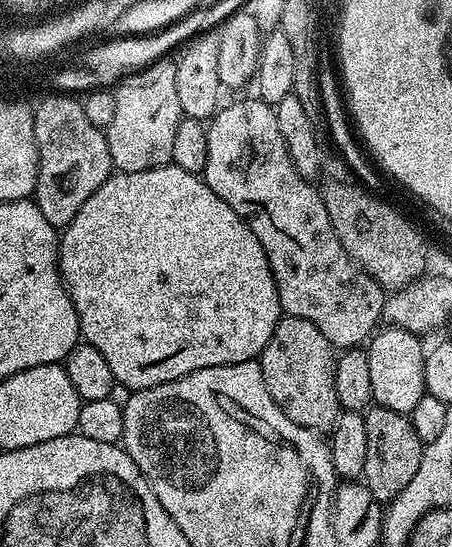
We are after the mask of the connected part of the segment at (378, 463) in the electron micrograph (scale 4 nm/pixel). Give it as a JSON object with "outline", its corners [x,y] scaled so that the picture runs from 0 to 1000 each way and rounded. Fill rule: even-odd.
{"outline":[[[827,740],[808,753],[808,761],[805,793],[814,799],[814,821],[805,828],[796,876],[836,920],[858,923],[878,905],[894,901],[900,887],[912,887],[912,872],[920,872],[920,857],[929,857],[938,812],[929,799],[920,799],[905,759]]]}

